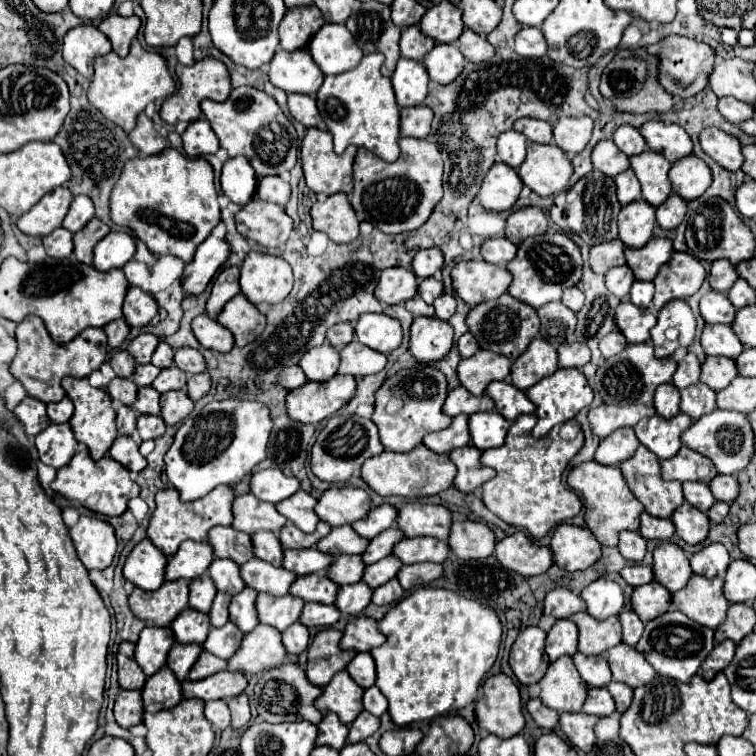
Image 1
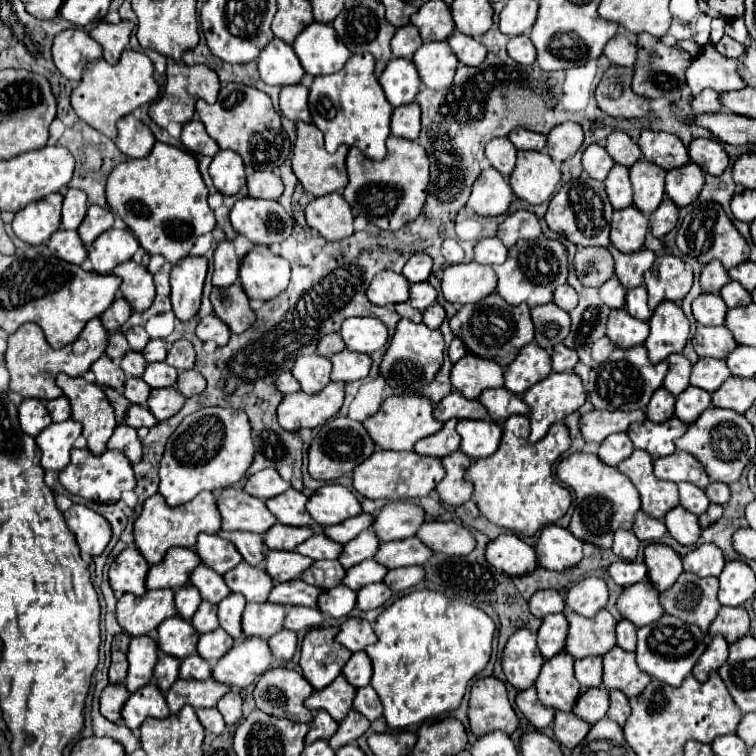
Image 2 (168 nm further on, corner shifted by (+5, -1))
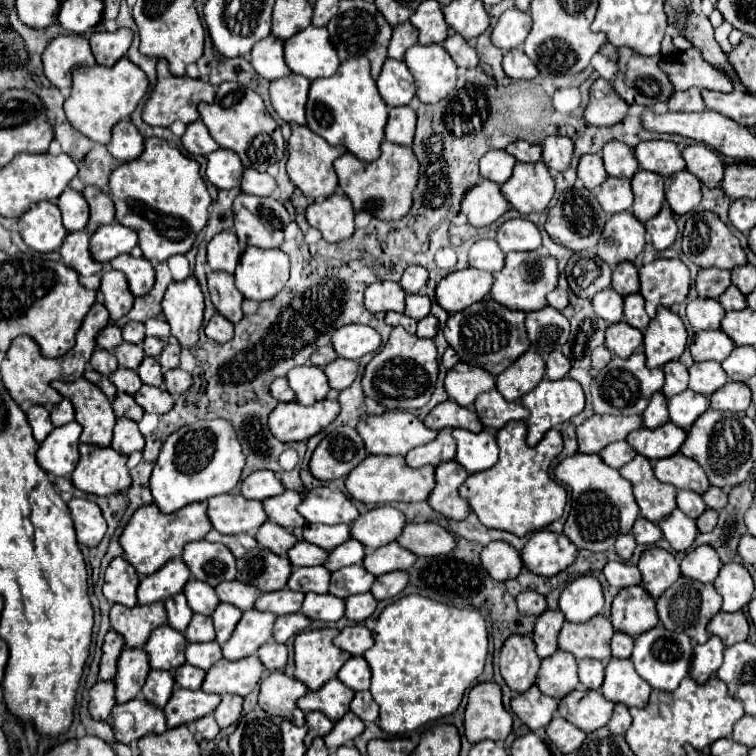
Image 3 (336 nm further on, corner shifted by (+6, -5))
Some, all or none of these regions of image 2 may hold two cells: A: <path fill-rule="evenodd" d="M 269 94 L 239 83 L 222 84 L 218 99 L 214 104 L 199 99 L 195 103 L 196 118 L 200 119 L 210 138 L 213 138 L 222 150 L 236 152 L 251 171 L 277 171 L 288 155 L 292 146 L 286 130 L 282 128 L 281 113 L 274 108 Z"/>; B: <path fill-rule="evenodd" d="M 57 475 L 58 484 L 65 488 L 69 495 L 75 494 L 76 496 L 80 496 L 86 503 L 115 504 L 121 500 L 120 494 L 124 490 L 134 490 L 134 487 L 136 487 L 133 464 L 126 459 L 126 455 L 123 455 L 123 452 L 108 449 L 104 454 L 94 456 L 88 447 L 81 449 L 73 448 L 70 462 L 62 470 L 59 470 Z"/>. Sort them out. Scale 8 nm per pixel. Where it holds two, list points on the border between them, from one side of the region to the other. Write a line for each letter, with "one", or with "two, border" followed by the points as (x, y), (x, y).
A: one
B: one

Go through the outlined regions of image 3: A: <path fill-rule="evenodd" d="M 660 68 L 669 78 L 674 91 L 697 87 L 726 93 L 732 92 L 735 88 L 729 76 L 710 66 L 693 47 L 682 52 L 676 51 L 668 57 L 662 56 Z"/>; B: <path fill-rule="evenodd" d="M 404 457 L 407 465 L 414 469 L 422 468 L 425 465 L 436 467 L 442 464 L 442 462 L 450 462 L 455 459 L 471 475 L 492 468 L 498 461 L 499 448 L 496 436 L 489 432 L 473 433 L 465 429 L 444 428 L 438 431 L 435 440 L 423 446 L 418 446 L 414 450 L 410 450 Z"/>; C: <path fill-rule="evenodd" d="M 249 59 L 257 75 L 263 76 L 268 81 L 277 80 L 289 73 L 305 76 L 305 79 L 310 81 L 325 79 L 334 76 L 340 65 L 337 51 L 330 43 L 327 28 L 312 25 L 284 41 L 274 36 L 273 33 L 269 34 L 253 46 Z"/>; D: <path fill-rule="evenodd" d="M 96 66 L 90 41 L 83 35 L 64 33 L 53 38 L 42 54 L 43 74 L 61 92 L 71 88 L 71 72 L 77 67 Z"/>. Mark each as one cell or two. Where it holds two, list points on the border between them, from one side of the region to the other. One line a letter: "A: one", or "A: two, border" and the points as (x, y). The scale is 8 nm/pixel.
A: one
B: two, border (452, 429), (451, 434), (455, 441), (454, 458)
C: two, border (284, 41), (283, 58), (290, 72)
D: one

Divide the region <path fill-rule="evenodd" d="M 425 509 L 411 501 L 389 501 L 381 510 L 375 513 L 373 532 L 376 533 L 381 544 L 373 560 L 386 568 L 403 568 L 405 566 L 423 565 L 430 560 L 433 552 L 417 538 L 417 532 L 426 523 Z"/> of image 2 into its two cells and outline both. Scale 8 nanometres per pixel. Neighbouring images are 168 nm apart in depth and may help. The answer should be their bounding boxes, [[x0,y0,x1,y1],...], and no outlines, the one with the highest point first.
[[373,501,426,542],[373,537,433,568]]

